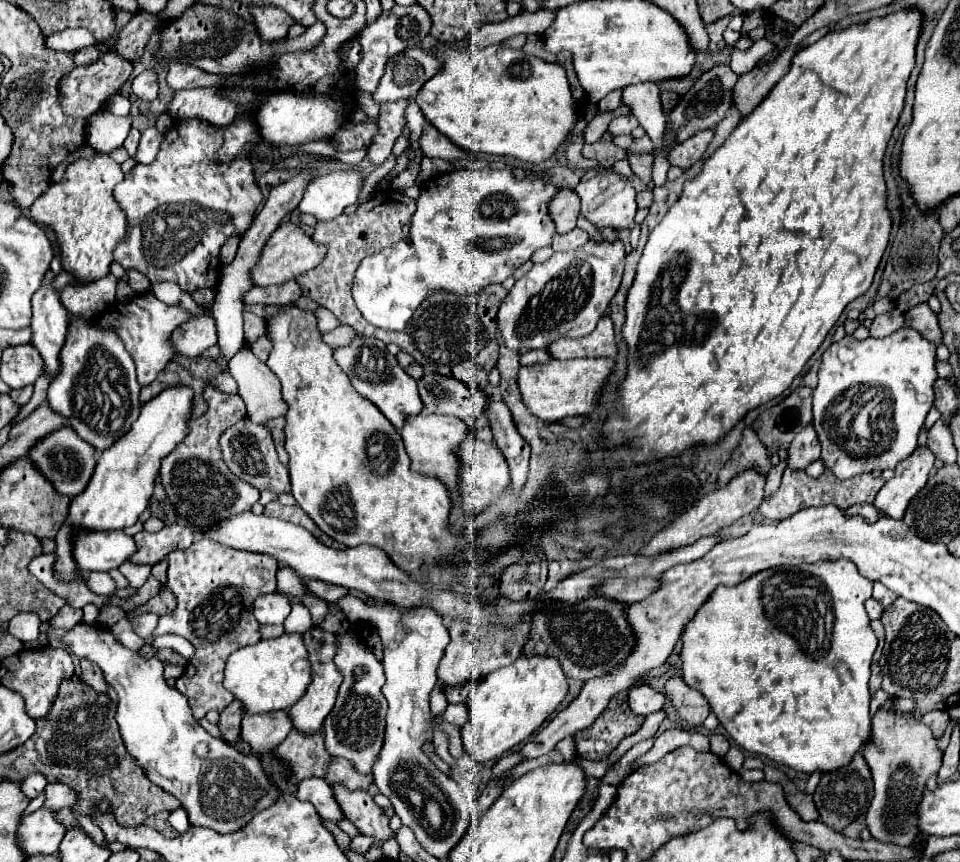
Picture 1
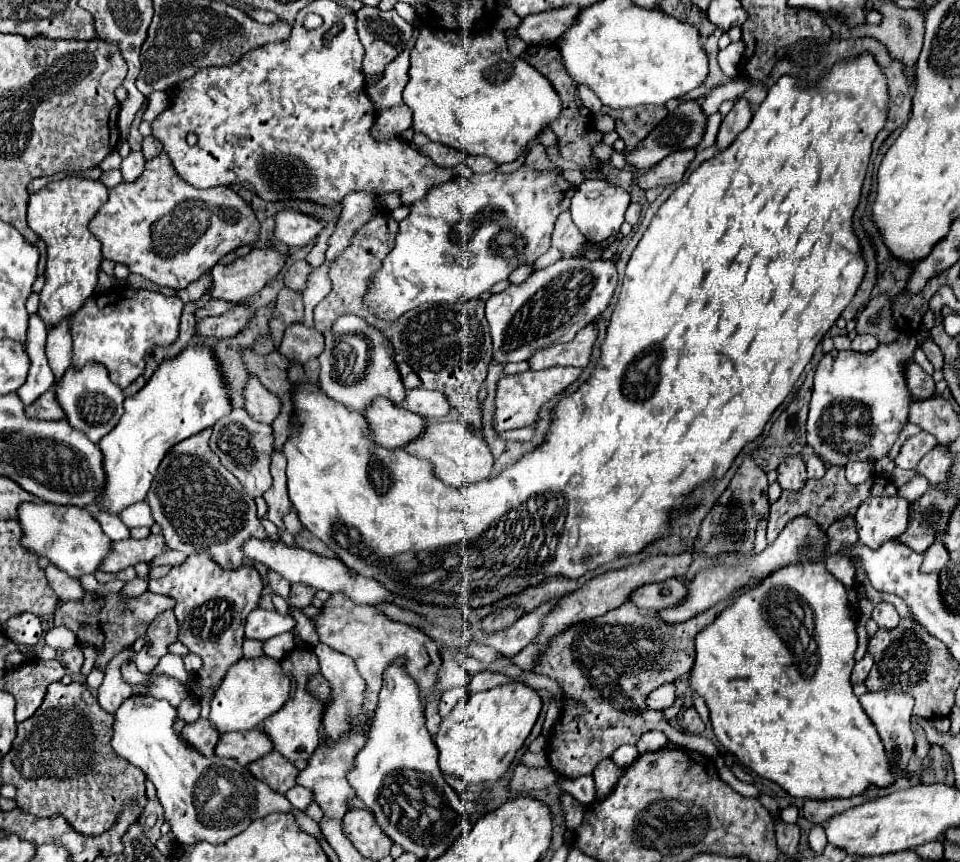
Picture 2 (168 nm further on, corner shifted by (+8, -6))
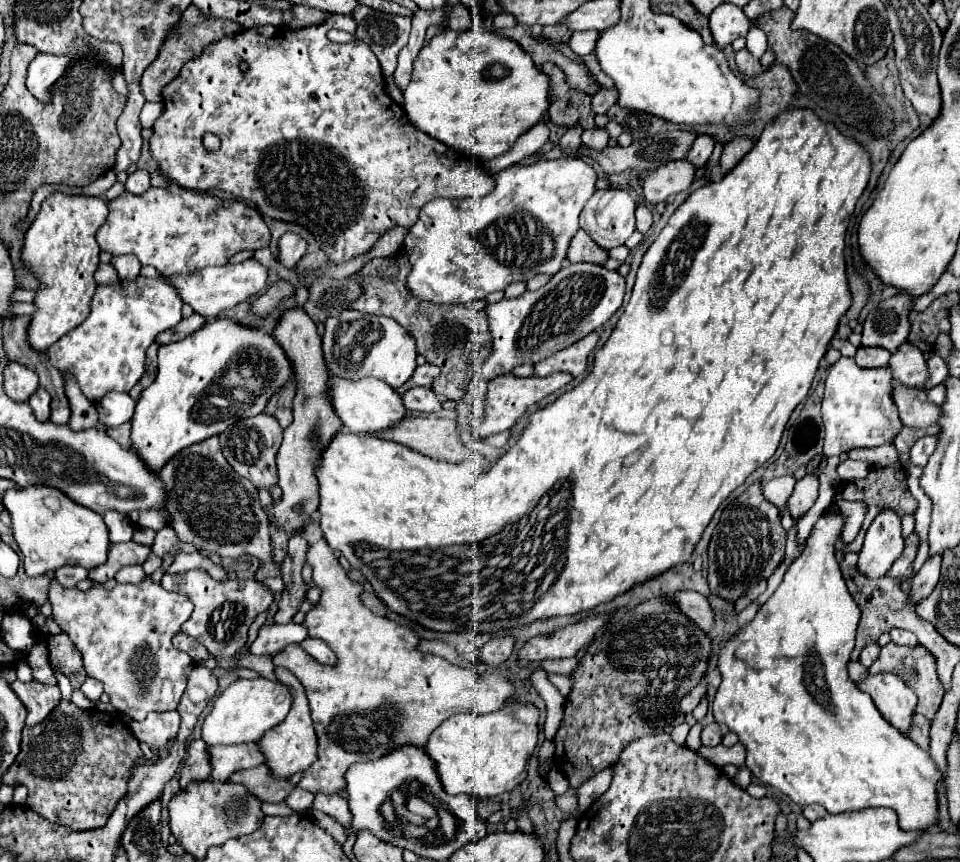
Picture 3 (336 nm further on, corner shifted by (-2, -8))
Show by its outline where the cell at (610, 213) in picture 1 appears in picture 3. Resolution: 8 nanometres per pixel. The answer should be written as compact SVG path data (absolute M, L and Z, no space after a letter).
M612 187L596 191L580 213L580 227L596 245L610 251L634 233L636 203L628 191Z

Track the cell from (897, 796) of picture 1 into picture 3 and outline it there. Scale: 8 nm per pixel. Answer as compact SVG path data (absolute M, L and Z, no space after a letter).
M868 673L866 679L856 685L872 697L874 705L890 725L894 725L900 733L910 729L916 707L916 693L912 693L912 689L908 689L900 677L894 673Z

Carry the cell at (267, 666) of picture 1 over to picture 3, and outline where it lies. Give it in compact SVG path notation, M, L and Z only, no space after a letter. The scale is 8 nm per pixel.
M236 679L230 683L214 703L214 709L202 723L202 741L206 745L232 745L232 743L256 743L266 731L280 725L288 711L292 699L284 685L270 679Z

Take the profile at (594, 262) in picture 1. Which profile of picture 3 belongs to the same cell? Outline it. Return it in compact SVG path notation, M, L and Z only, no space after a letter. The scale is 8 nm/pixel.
M576 263L566 265L560 273L538 291L516 299L502 299L494 305L486 305L488 329L492 335L492 353L482 365L482 379L510 373L516 365L538 363L560 349L570 347L588 333L602 327L622 305L624 277L618 271L608 271L602 265Z

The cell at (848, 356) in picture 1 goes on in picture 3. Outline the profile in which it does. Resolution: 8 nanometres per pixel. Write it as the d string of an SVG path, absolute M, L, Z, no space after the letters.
M840 357L830 367L822 399L822 419L826 427L824 455L840 455L856 447L880 447L898 435L902 421L898 419L896 407L892 407L888 389L892 389L892 375L886 367L872 371L860 369L854 365L854 359L848 357Z

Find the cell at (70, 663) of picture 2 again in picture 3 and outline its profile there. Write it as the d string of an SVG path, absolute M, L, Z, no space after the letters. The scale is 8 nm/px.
M66 633L50 635L48 651L50 651L52 669L58 669L60 673L64 673L70 679L70 685L72 685L74 691L80 689L80 685L86 679L86 673L84 673L84 667L82 667L82 661L80 661L80 653L70 643L70 637Z

